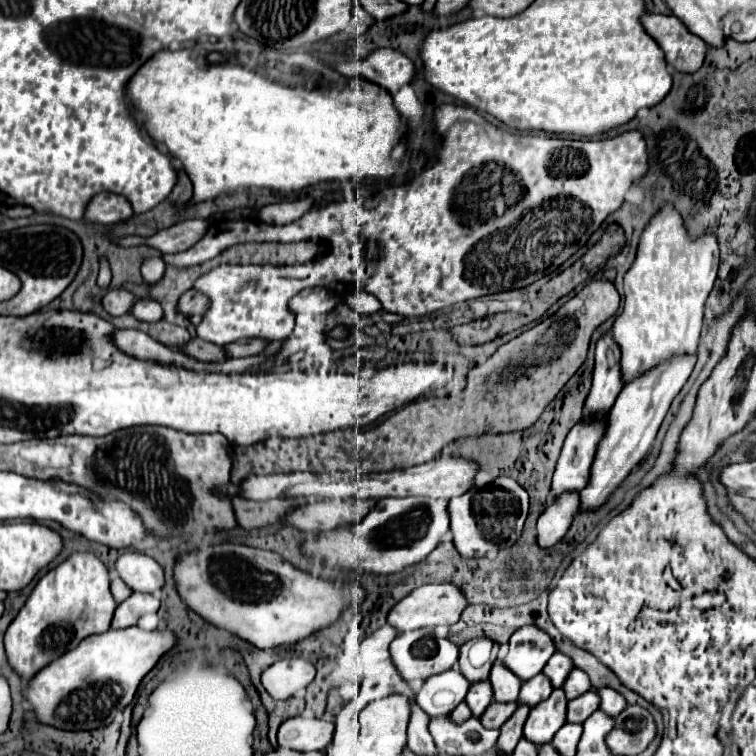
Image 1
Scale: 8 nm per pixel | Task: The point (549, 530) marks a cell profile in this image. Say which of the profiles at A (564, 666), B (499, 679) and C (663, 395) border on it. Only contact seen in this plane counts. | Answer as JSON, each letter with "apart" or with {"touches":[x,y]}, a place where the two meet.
{"A":"apart","B":"apart","C":{"touches":[580,501]}}

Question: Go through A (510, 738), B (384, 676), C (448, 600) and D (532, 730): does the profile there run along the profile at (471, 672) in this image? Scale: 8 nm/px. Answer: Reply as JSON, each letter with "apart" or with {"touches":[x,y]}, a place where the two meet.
{"A":"apart","B":"apart","C":"apart","D":"apart"}

